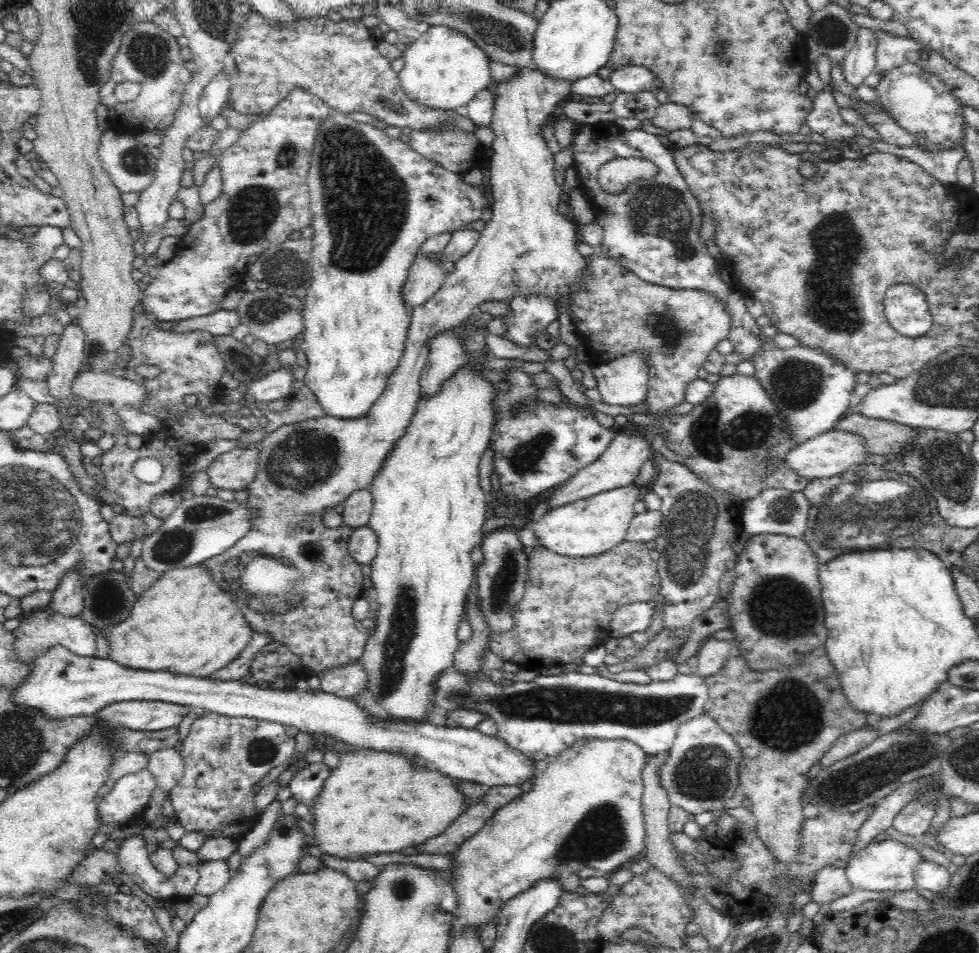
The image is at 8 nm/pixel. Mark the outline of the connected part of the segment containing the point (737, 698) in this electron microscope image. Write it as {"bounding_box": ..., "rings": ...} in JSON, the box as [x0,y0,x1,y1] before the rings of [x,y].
{"bounding_box":[705,647,872,864],"rings":[[[825,647],[815,648],[800,662],[800,666],[778,672],[777,670],[754,671],[744,657],[729,656],[722,671],[705,677],[708,698],[705,712],[719,724],[719,727],[734,737],[741,750],[739,781],[741,793],[751,800],[750,809],[757,820],[757,835],[781,864],[792,864],[801,853],[801,830],[805,821],[802,815],[800,796],[806,784],[808,772],[823,754],[841,736],[872,722],[871,715],[851,706],[839,683],[838,671],[828,658]]]}

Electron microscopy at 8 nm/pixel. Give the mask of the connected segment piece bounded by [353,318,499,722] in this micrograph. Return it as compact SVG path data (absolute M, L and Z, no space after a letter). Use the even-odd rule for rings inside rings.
M466 318L466 320L460 324L462 334L458 336L458 343L460 343L460 348L464 349L466 359L470 361L470 364L456 368L454 374L444 380L438 393L427 395L426 397L422 397L421 394L417 401L416 411L410 420L411 424L406 428L404 436L394 442L394 449L389 453L386 460L384 460L382 469L376 472L376 476L372 478L371 486L368 488L373 498L369 526L372 528L372 531L374 531L374 535L378 541L376 558L371 564L371 582L374 590L376 590L376 602L380 605L380 609L376 614L373 614L377 621L377 626L371 630L371 637L366 643L362 656L359 658L359 660L362 660L364 669L366 669L369 685L363 693L353 698L353 702L361 706L368 714L371 714L371 716L397 718L398 720L413 720L414 722L426 721L426 712L434 709L430 707L430 704L432 704L430 698L434 696L434 680L436 680L438 674L442 673L442 670L453 666L452 658L454 652L456 652L456 648L462 644L456 637L456 629L458 628L458 622L460 622L460 616L465 612L465 605L467 603L466 596L468 596L470 586L472 586L472 580L475 578L476 564L471 559L471 552L472 548L480 545L484 538L482 526L486 521L486 515L484 515L487 509L486 498L484 497L485 494L482 491L482 487L480 487L479 464L482 460L482 455L491 444L491 437L494 436L494 428L496 428L496 424L498 424L498 415L496 415L494 400L496 400L496 396L498 396L499 393L499 391L495 389L496 386L490 380L486 379L482 373L484 369L487 369L485 360L488 357L493 357L489 354L487 344L485 343L485 336L491 333L487 329L489 322L480 324L480 326L471 326L471 324L467 322L468 319L469 318ZM470 339L482 344L480 352L470 352L466 349L466 341Z

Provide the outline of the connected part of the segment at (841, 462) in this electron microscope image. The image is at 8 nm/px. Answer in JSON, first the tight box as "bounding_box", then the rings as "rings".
{"bounding_box":[786,428,872,480],"rings":[[[832,428],[829,432],[818,434],[815,438],[797,445],[788,453],[786,465],[798,474],[812,480],[814,478],[836,476],[850,468],[863,465],[866,463],[866,456],[872,456],[872,453],[868,451],[868,447],[866,447],[865,440],[862,437]]]}

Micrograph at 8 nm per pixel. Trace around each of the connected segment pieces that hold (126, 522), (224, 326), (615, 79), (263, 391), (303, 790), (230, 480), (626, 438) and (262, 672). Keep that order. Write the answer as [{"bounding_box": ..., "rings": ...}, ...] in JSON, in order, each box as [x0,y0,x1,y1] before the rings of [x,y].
[{"bounding_box":[109,513,163,545],"rings":[[[124,513],[116,514],[109,524],[109,534],[116,545],[124,542],[140,540],[142,536],[152,535],[163,524],[162,520],[148,513],[141,517],[128,516]]]},{"bounding_box":[172,309,241,336],"rings":[[[220,309],[206,316],[197,316],[188,320],[178,321],[178,324],[172,329],[174,332],[202,330],[212,336],[230,336],[240,324],[241,318],[237,313],[237,309]]]},{"bounding_box":[608,66,658,93],"rings":[[[608,66],[610,70],[608,81],[616,92],[633,93],[649,91],[658,84],[654,73],[648,71],[643,66]]]},{"bounding_box":[248,368,294,402],"rings":[[[287,368],[270,371],[258,378],[248,388],[248,396],[254,401],[273,402],[277,399],[290,398],[294,373]]]},{"bounding_box":[290,763,331,807],"rings":[[[310,763],[309,767],[300,771],[290,782],[291,794],[308,807],[314,804],[322,792],[324,781],[330,776],[331,769],[325,763]]]},{"bounding_box":[207,446,262,490],"rings":[[[262,446],[239,448],[219,455],[210,464],[207,474],[211,486],[226,490],[242,490],[258,476]]]},{"bounding_box":[543,430,652,512],"rings":[[[638,430],[635,432],[618,433],[611,440],[608,450],[598,460],[582,468],[572,478],[569,478],[558,488],[555,488],[546,500],[543,500],[548,506],[546,512],[577,500],[590,498],[590,496],[600,494],[601,492],[632,485],[640,474],[642,466],[651,458],[652,454],[651,443],[642,434]]]},{"bounding_box":[241,641,308,690],"rings":[[[270,641],[270,644],[257,652],[250,666],[250,674],[241,680],[254,685],[260,680],[266,680],[270,682],[271,689],[290,690],[294,688],[294,682],[307,679],[308,676],[298,655],[290,652],[286,645]]]}]

